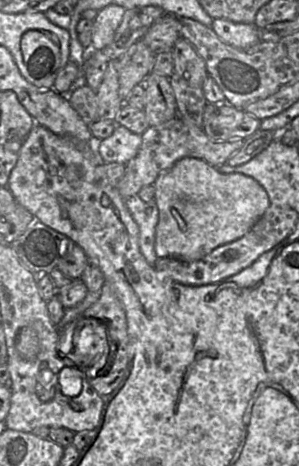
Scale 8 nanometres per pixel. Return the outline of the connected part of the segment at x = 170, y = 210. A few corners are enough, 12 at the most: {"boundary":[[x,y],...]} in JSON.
{"boundary":[[182,158],[153,184],[158,258],[244,236],[265,189]]}

